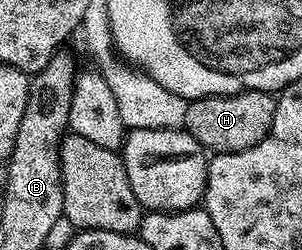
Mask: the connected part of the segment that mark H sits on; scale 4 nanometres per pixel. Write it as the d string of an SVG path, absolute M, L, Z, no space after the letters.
M261 90L194 99L187 105L183 126L210 153L236 154L255 147L267 135L272 126L276 101L272 93Z

